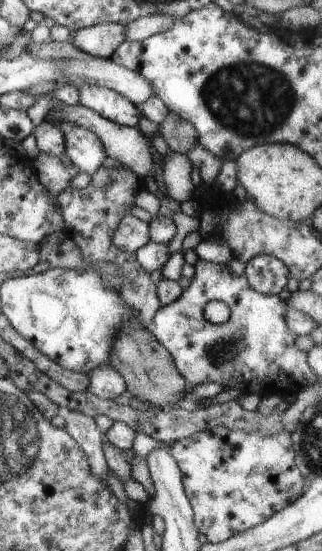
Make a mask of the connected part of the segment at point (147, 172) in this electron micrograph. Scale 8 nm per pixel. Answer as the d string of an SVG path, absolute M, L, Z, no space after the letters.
M80 103L77 105L69 106L56 106L45 116L45 120L52 122L52 124L62 124L62 122L70 122L76 126L82 126L91 130L102 142L104 152L109 158L119 161L126 168L130 169L136 176L142 180L145 178L153 178L154 175L154 156L150 150L150 138L142 133L138 127L122 126L116 122L112 122L103 116L100 116L94 110L82 106Z

